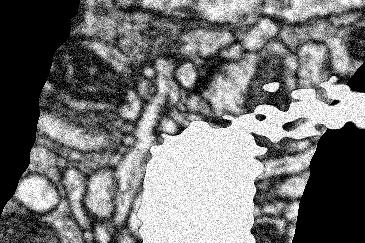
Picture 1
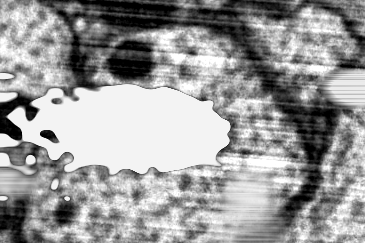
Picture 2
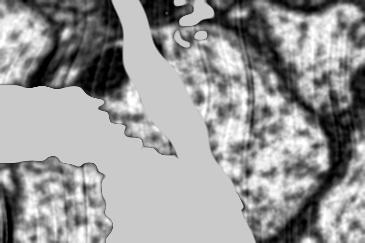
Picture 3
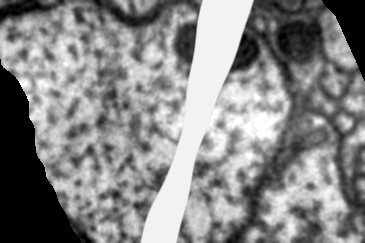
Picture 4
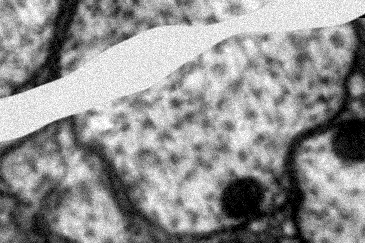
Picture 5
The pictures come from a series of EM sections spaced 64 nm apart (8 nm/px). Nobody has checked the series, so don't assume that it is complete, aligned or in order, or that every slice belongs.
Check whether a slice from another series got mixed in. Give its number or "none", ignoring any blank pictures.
1

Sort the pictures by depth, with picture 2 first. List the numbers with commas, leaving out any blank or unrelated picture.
2, 3, 4, 5

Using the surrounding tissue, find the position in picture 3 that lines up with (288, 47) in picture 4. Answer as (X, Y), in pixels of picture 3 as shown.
(156, 10)

